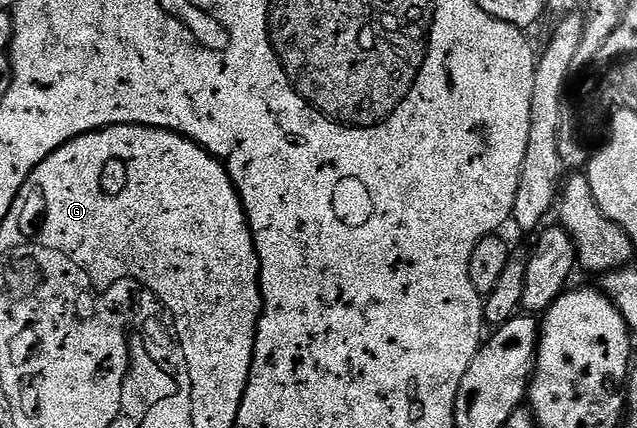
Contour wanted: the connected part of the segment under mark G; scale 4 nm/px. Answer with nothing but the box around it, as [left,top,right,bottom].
[29,125,262,401]

